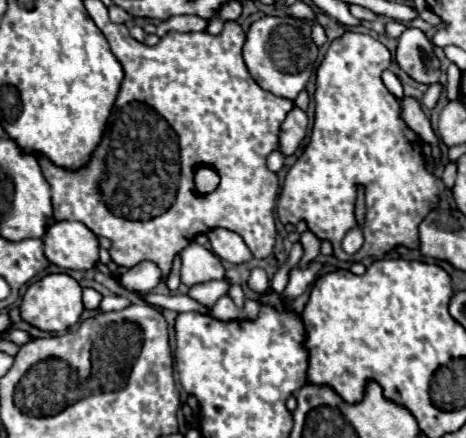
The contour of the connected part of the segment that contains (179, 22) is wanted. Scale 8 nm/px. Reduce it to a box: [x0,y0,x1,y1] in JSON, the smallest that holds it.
[156,16,207,38]

